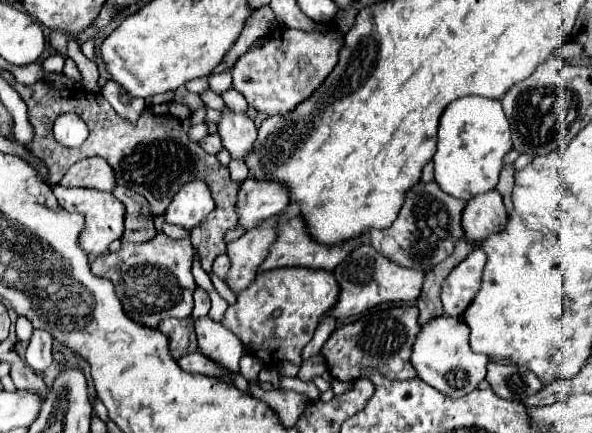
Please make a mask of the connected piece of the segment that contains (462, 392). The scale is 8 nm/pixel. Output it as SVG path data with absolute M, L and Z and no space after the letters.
M441 315L431 319L421 327L421 333L413 345L411 363L417 371L417 377L427 385L435 387L451 399L465 397L477 389L479 381L485 379L485 357L483 353L473 353L469 347L469 329L461 319Z

